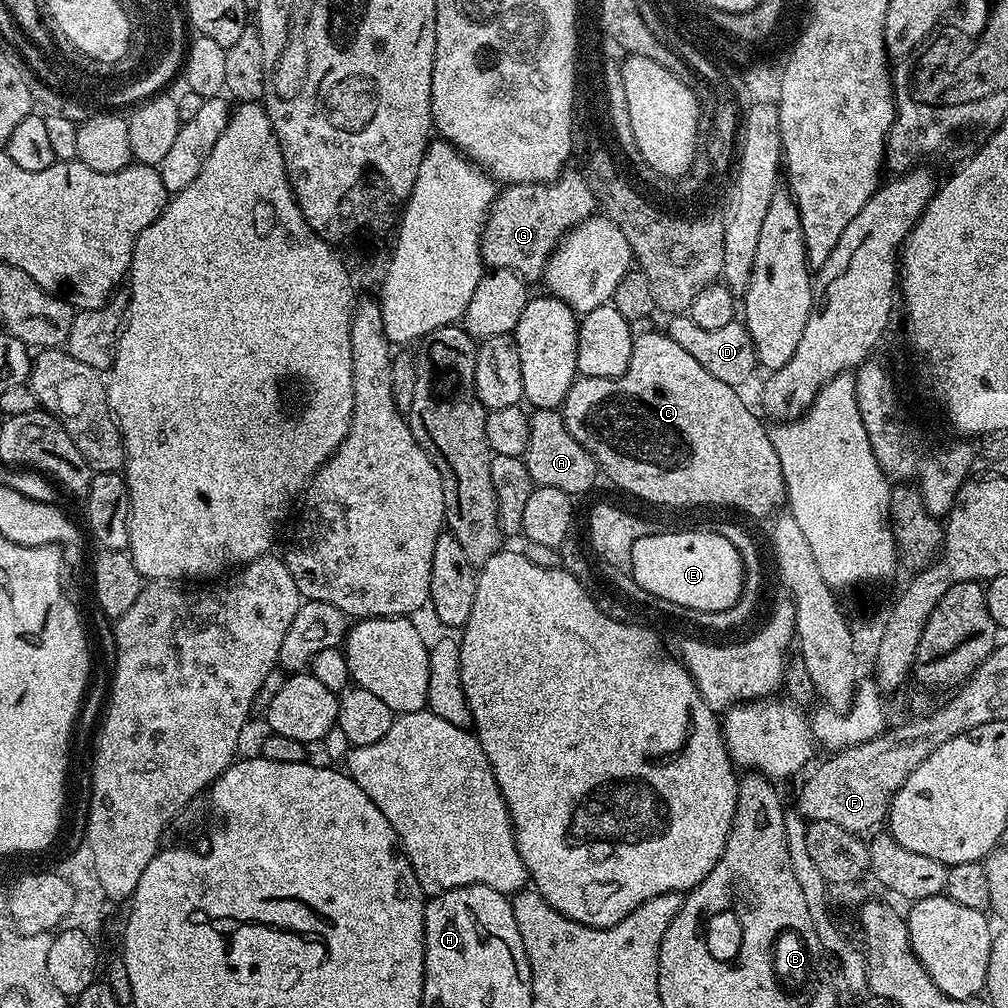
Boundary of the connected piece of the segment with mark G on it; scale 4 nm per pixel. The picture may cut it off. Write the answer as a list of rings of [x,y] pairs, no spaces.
[[[565,170],[554,180],[546,184],[510,184],[497,195],[496,201],[488,212],[488,219],[484,221],[484,231],[480,233],[480,256],[489,269],[505,268],[523,276],[525,281],[539,281],[544,274],[544,267],[556,245],[560,243],[572,228],[587,220],[597,211],[594,197],[590,194],[588,179],[583,171],[571,172]]]

